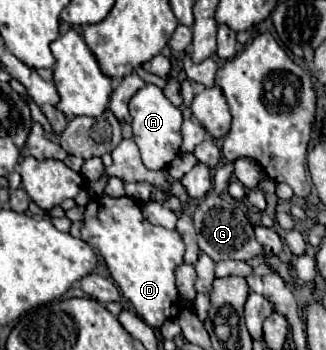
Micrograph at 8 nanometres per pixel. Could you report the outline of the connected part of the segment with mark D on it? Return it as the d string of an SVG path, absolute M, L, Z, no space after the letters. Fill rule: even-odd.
M101 194L85 208L81 238L99 250L121 294L151 328L161 328L173 314L177 316L179 294L175 288L175 268L183 262L185 252L177 230L147 224L141 218L141 206L129 196L111 198Z

